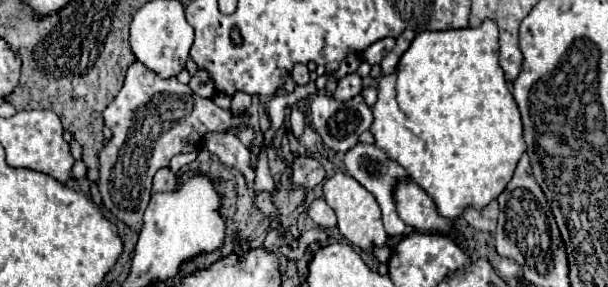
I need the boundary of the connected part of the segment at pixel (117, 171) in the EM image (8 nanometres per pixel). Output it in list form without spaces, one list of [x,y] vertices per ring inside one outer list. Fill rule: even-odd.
[[[140,61],[132,63],[132,67],[126,73],[124,87],[120,89],[118,97],[106,107],[104,111],[104,125],[112,129],[112,139],[108,145],[104,145],[102,151],[108,151],[100,155],[100,179],[98,179],[98,191],[102,195],[104,207],[120,221],[124,221],[128,227],[140,231],[142,227],[142,215],[148,207],[150,193],[152,193],[152,177],[160,167],[166,167],[170,159],[178,153],[188,153],[198,149],[202,137],[210,131],[228,131],[236,129],[240,125],[242,117],[234,117],[230,111],[224,111],[212,103],[212,99],[202,99],[192,93],[188,85],[182,85],[178,79],[160,79],[156,73],[148,71]]]

